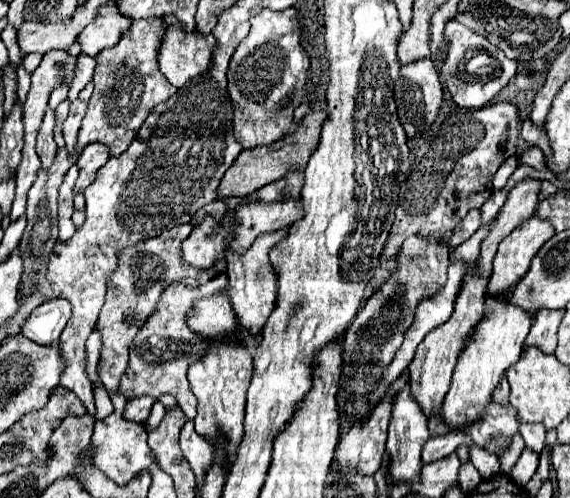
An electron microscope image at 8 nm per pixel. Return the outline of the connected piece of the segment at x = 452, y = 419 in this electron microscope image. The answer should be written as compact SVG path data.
M503 291L497 297L489 295L485 299L485 305L487 307L481 321L475 325L475 331L467 341L465 349L459 353L451 377L451 389L445 395L441 407L443 423L451 429L463 429L465 425L481 417L485 405L491 401L497 381L505 375L505 369L509 369L521 357L523 343L531 327L531 315L525 309L509 303L509 291Z

